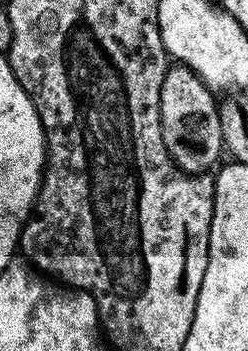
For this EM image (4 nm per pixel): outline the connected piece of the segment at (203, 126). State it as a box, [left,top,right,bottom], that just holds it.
[159,65,225,174]

